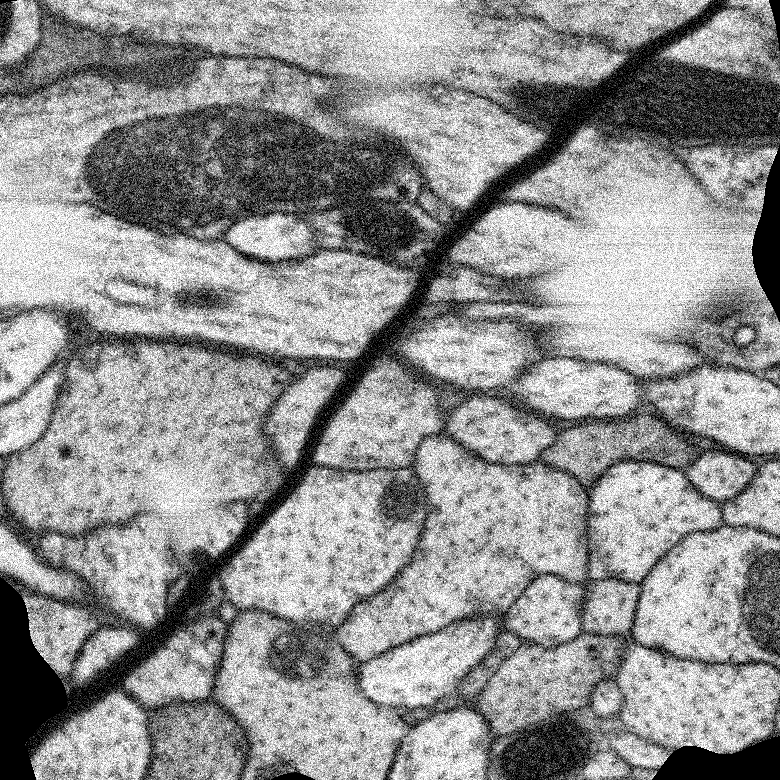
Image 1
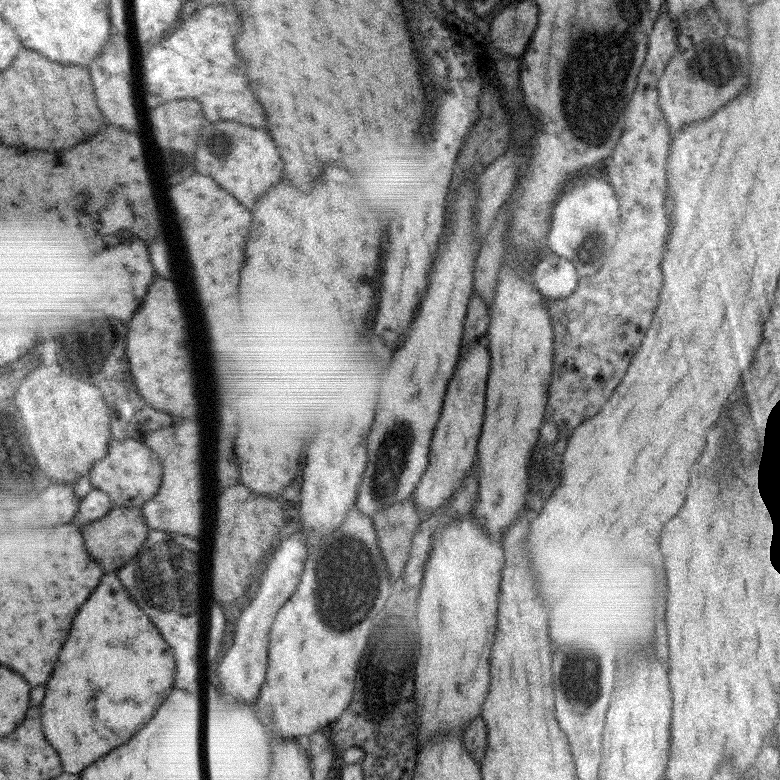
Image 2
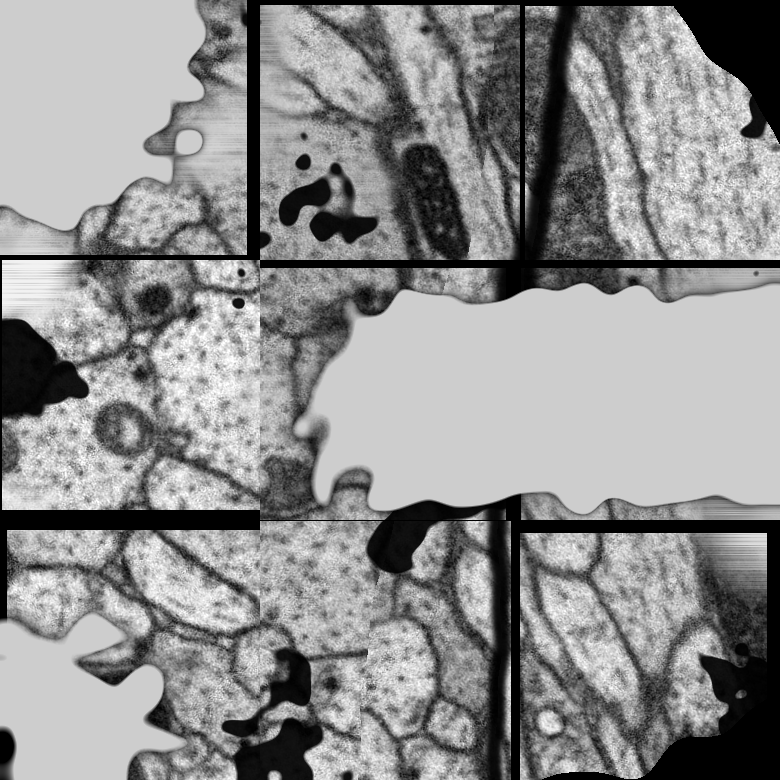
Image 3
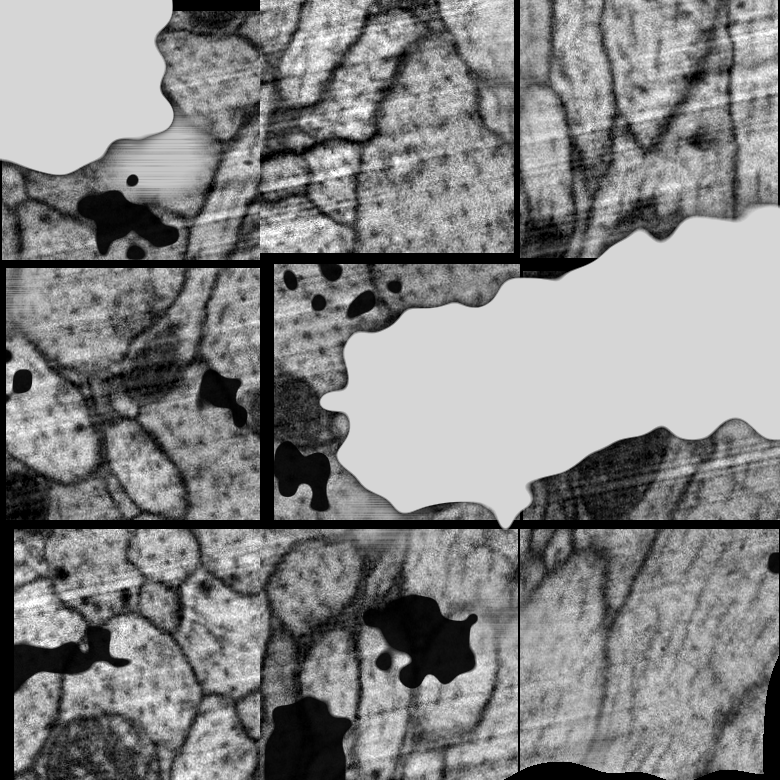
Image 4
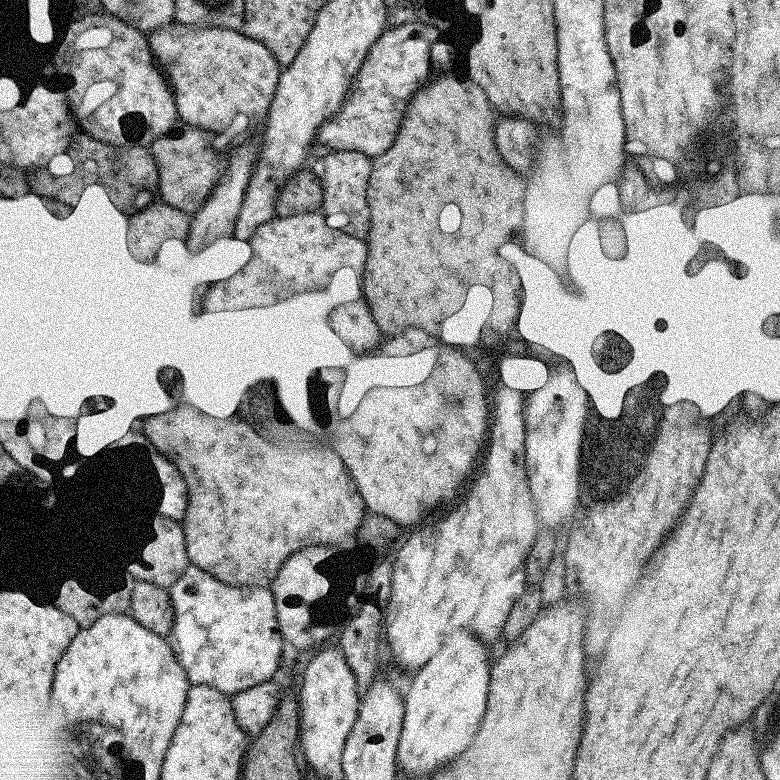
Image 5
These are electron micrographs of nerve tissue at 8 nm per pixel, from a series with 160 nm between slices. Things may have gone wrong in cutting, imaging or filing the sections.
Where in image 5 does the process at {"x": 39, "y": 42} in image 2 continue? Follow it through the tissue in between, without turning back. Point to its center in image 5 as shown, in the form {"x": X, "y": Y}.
{"x": 107, "y": 67}

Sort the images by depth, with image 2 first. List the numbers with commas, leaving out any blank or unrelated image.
2, 1, 3, 4, 5

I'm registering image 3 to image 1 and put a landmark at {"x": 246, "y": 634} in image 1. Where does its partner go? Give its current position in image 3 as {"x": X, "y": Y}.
{"x": 109, "y": 370}

